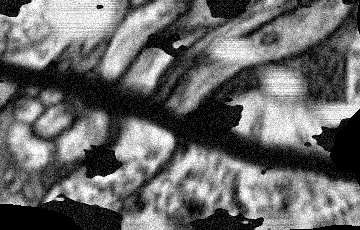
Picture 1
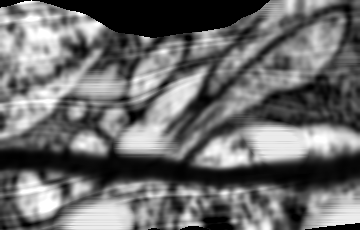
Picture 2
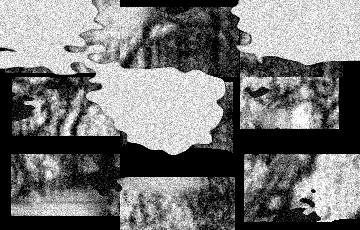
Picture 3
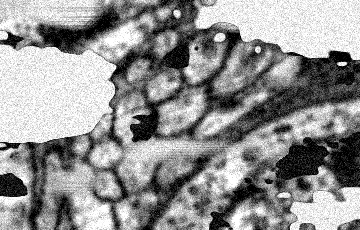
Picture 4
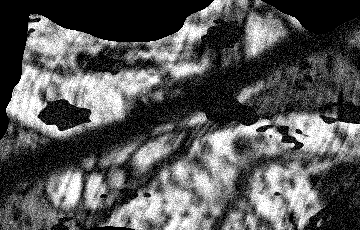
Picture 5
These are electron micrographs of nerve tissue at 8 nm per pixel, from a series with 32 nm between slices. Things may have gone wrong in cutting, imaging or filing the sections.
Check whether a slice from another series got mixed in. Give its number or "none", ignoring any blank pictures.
3

